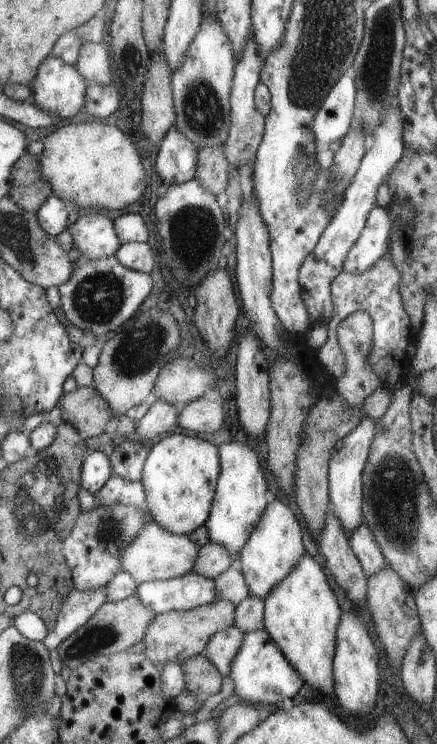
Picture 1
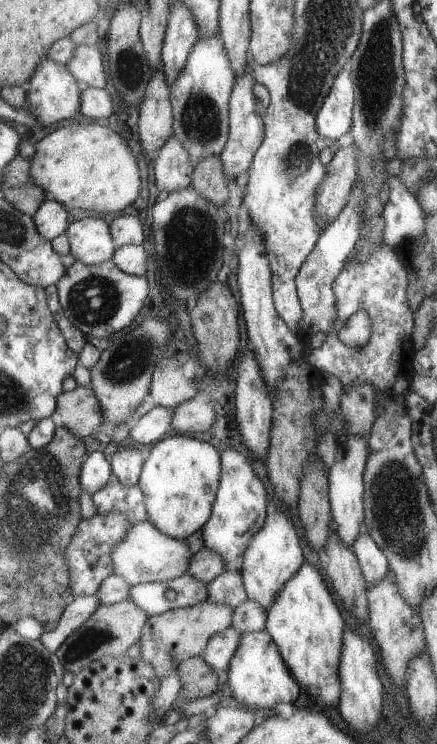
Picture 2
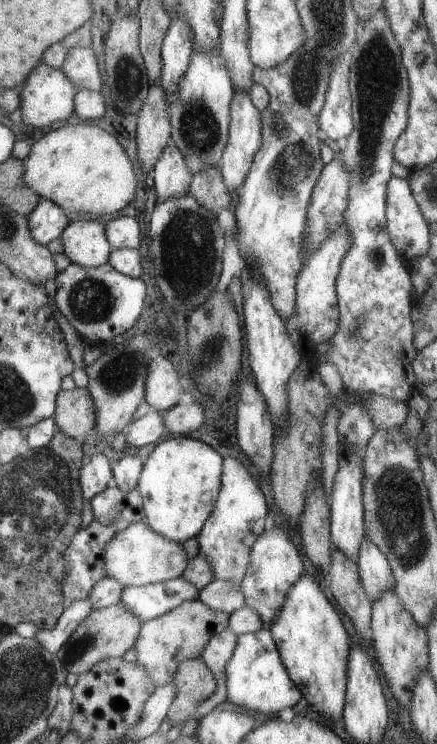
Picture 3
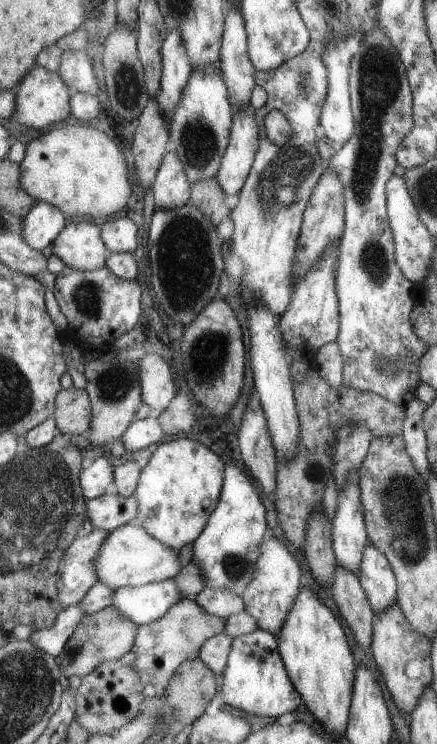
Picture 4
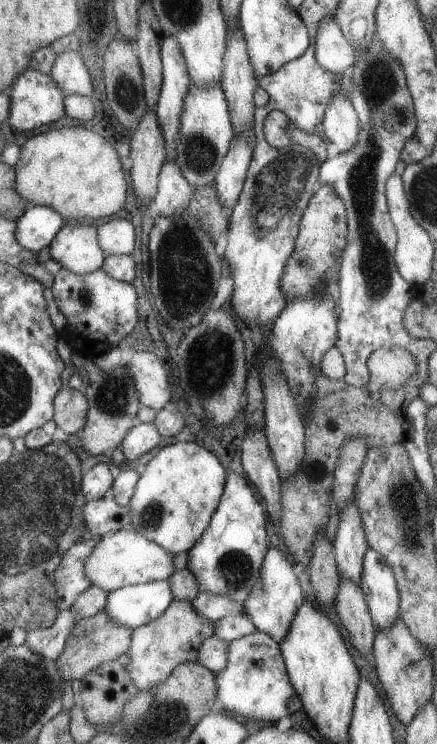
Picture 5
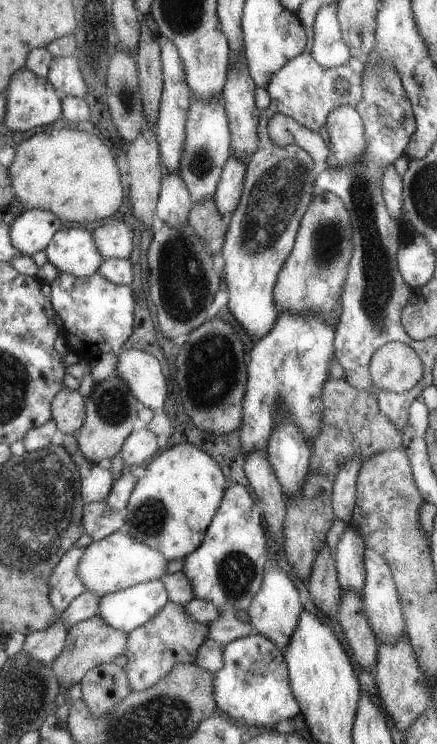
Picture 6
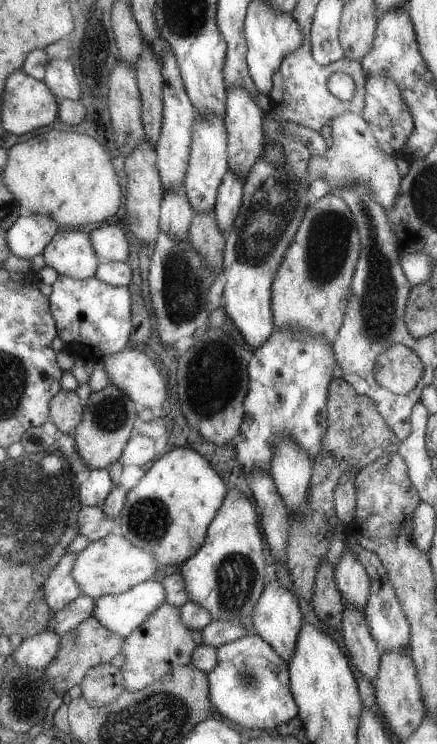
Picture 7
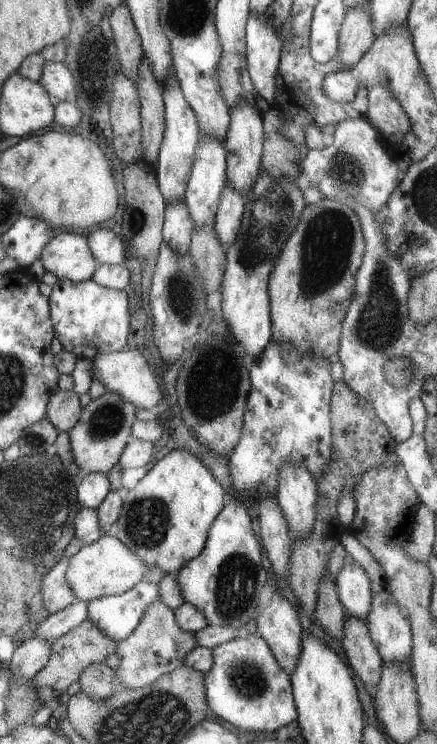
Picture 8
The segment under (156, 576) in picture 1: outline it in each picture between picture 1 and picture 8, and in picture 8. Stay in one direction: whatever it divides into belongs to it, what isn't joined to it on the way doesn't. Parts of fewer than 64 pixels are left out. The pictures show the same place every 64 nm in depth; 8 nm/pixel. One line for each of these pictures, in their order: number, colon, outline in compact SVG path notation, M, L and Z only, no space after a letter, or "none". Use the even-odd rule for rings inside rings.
2: M143 520L133 524L127 532L125 540L115 546L111 552L113 560L113 574L121 576L127 584L153 584L153 582L169 582L183 576L191 564L193 552L189 550L185 540L175 540L163 532L159 532L151 522Z
3: M143 522L121 526L105 548L105 570L107 570L105 576L117 580L123 588L175 580L185 572L187 564L189 560L181 546L163 538Z
4: M131 522L127 526L113 530L111 534L107 534L107 538L99 550L99 556L95 560L95 572L99 576L97 582L103 582L113 590L173 580L181 570L183 570L183 566L179 562L179 552L175 552L169 546L163 546L159 540L149 536L145 528L133 526Z
5: M119 528L117 532L111 532L111 534L103 534L85 562L85 574L91 586L97 586L107 594L125 586L163 582L173 572L175 572L173 556L167 550L163 550L155 542L149 542L137 530L125 530L125 528Z
6: M117 530L99 542L91 542L83 550L83 558L79 562L77 576L85 584L87 592L93 592L99 598L103 598L107 594L127 590L135 584L145 584L149 580L163 578L165 566L167 566L167 560L159 550L153 550L151 546L145 546L143 542L135 542L135 538Z
7: M109 532L105 538L91 542L85 550L77 554L77 560L71 570L71 578L79 584L81 596L89 596L93 600L99 600L101 596L115 596L123 594L131 588L135 588L141 582L147 582L155 572L159 570L157 558L135 548L129 540L123 536L115 536Z
8: M105 534L97 538L91 544L85 544L79 548L69 560L67 560L67 582L71 584L71 590L75 592L77 602L91 602L99 600L103 596L121 596L123 592L129 592L135 584L141 582L143 574L151 566L135 552L127 548L119 538Z

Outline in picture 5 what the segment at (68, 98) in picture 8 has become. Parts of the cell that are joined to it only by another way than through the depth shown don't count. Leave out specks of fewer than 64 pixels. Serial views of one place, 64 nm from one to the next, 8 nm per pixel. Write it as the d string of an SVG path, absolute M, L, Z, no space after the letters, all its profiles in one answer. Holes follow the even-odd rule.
M77 52L59 54L55 58L55 62L53 62L53 68L51 68L49 76L69 96L85 96L85 98L89 98L91 92L93 92L91 74L89 74L83 58Z

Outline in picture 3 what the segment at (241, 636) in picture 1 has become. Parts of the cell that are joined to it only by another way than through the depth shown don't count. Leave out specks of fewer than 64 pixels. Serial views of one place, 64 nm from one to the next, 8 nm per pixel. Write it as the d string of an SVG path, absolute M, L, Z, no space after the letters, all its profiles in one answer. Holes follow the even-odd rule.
M229 628L225 632L219 632L219 636L213 636L209 640L209 644L203 648L203 654L199 656L207 668L211 668L211 672L215 674L215 680L219 680L219 688L215 690L215 696L211 696L211 700L203 700L203 704L199 704L199 718L211 714L213 708L219 708L223 702L227 702L227 676L225 676L225 666L229 662L229 658L233 656L233 650L237 646L237 634L233 634Z

